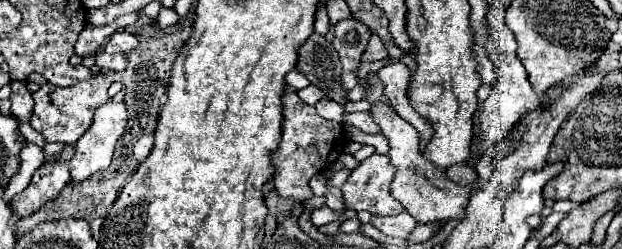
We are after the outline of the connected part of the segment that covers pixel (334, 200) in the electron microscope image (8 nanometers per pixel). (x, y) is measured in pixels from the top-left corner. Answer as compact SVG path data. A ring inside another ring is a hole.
M327 185L329 189L327 189L327 207L331 207L333 211L345 211L345 207L343 207L343 195L341 195L341 191L339 189L333 189L331 185Z

